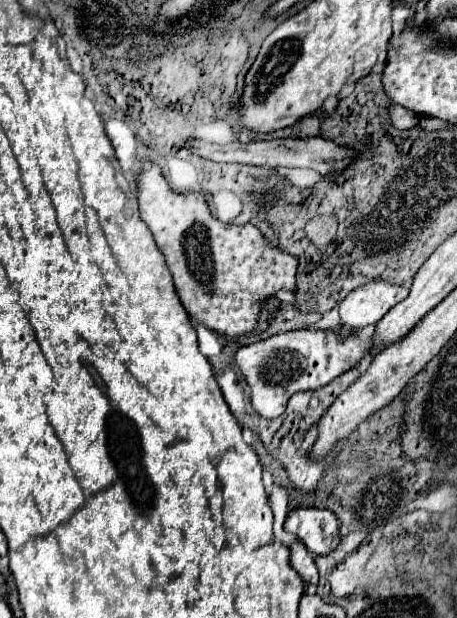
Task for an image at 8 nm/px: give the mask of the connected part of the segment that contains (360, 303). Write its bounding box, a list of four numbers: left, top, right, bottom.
[339,279,409,329]

